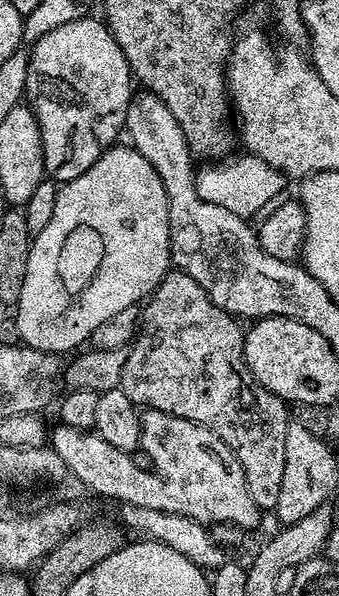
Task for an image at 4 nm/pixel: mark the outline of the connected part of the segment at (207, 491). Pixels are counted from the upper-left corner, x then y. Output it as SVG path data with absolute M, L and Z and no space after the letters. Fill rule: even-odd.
M144 409L139 448L151 458L152 472L139 470L130 453L115 450L111 442L103 442L103 438L92 431L80 432L78 428L62 423L56 427L51 432L55 454L63 458L68 475L74 476L97 496L118 500L121 506L143 506L147 510L179 514L206 526L217 524L237 530L255 527L263 516L262 509L251 502L239 458L235 458L231 449L201 424L187 418L175 418L175 414L163 414L163 410Z

